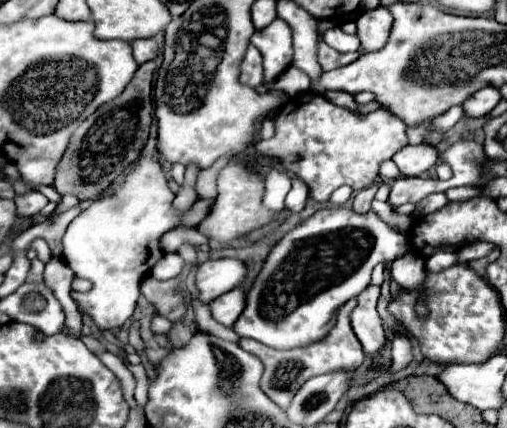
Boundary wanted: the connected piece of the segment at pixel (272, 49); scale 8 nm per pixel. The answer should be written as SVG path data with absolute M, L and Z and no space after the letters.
M275 18L267 28L257 30L251 36L251 44L255 44L263 54L265 80L273 80L289 68L293 56L291 36L293 36L291 26L281 18Z

